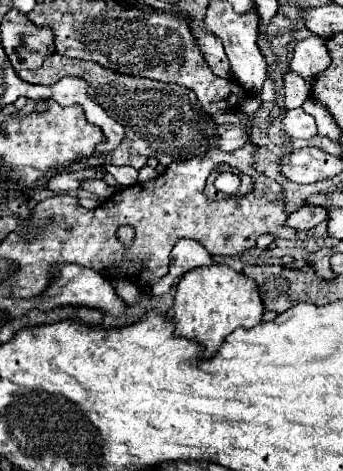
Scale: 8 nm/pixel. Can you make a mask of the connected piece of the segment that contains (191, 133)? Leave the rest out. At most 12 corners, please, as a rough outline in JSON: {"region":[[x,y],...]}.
{"region":[[48,56],[30,84],[86,80],[130,154],[162,166],[216,148],[188,88]]}

